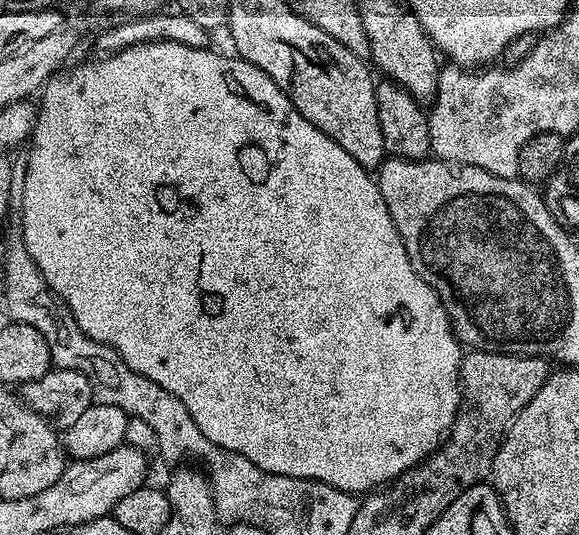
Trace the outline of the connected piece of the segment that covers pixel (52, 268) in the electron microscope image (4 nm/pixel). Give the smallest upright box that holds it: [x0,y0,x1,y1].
[20,41,462,495]

